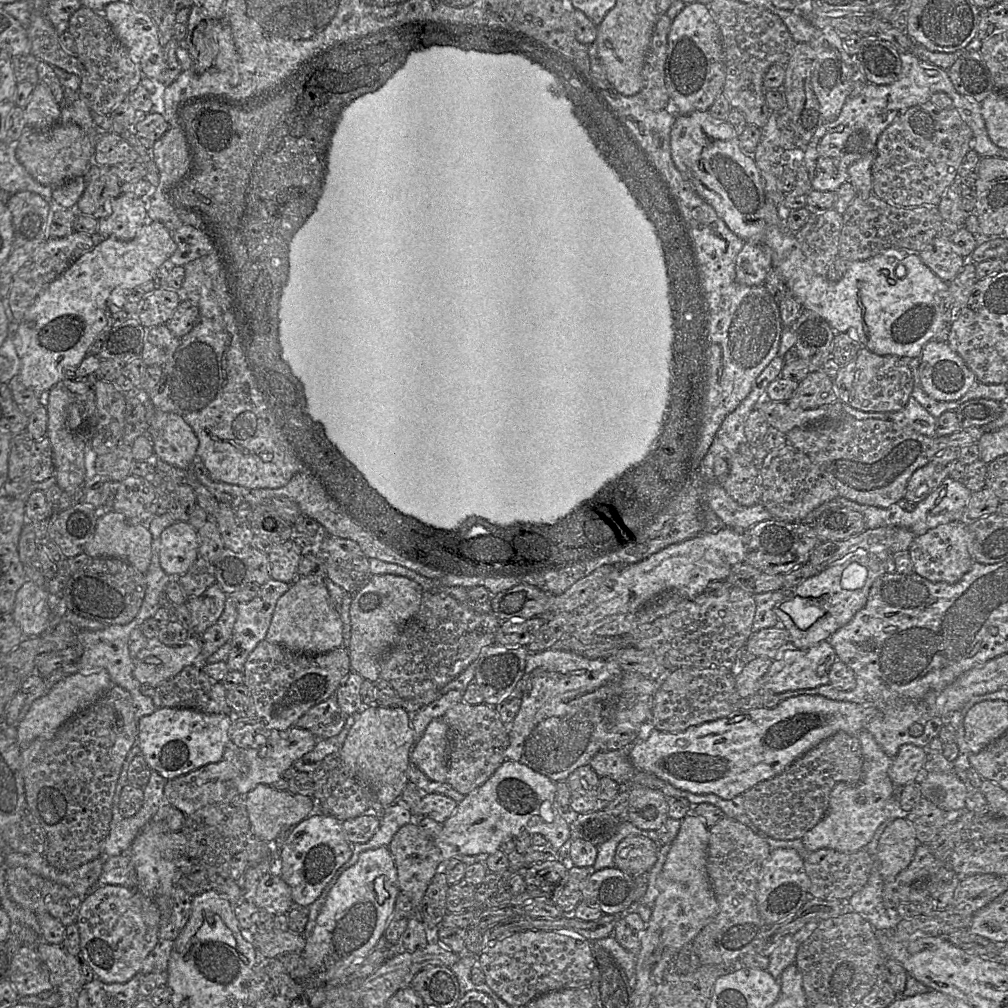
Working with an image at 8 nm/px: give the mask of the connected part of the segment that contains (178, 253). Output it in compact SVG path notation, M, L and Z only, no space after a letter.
M183 224L172 231L172 237L176 243L176 250L169 261L174 265L184 266L190 261L214 252L213 246L202 229L191 225Z

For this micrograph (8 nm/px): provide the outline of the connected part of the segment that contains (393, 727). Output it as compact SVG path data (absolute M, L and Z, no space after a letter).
M378 705L360 708L356 713L356 720L339 748L338 756L341 763L349 768L350 776L362 787L369 786L374 794L374 801L386 809L401 796L409 781L407 770L414 746L411 714L401 707L386 708Z

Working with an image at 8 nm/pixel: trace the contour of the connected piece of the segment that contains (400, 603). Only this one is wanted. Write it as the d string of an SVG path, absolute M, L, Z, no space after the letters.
M375 575L356 593L350 606L351 636L348 645L351 671L364 680L380 678L382 658L398 641L406 623L418 612L422 588L412 580L395 575Z

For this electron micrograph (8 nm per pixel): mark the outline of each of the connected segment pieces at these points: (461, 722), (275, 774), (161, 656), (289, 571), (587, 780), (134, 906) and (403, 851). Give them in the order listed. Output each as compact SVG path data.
M463 701L448 709L442 717L448 725L448 774L446 783L467 795L483 784L504 762L508 734L495 707L485 703L469 705Z
M295 726L284 731L273 729L269 733L269 736L266 737L266 740L266 744L258 748L251 747L242 750L246 761L246 774L237 784L237 791L240 795L246 795L258 784L271 786L273 783L277 782L296 760L313 750L317 743L316 737L310 731Z
M190 635L180 646L164 644L141 650L134 659L133 675L142 685L156 687L176 676L184 667L198 666L201 652L200 636Z
M292 540L274 545L267 556L271 579L288 584L296 580L302 555Z
M589 764L575 769L566 782L570 790L571 807L577 814L599 808L599 776Z
M104 885L82 899L76 920L81 963L88 964L103 983L125 983L141 972L143 961L158 942L159 925L147 924L142 896L135 889Z
M414 820L402 826L393 836L388 845L393 857L398 876L398 885L402 893L407 895L414 909L416 909L427 890L429 883L437 872L437 868L444 861L433 839L422 832Z

